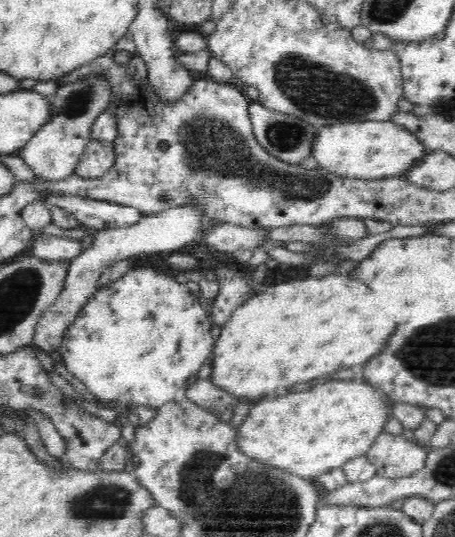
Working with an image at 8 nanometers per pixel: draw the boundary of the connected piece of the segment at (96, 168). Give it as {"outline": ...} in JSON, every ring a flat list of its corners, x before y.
{"outline":[[91,139,87,143,76,167,76,173,83,178,99,178,114,164,114,140]]}

